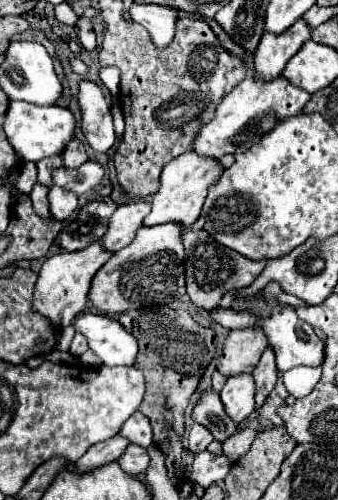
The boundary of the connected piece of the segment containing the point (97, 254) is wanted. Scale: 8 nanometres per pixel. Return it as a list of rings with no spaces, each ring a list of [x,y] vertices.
[[[96,242],[80,252],[60,252],[56,256],[46,258],[38,272],[32,310],[42,314],[44,318],[48,318],[52,322],[52,326],[56,326],[58,330],[70,326],[72,320],[76,318],[76,314],[86,310],[90,280],[94,278],[94,274],[104,266],[104,262],[110,256],[112,256],[110,252],[102,250],[102,242]]]

